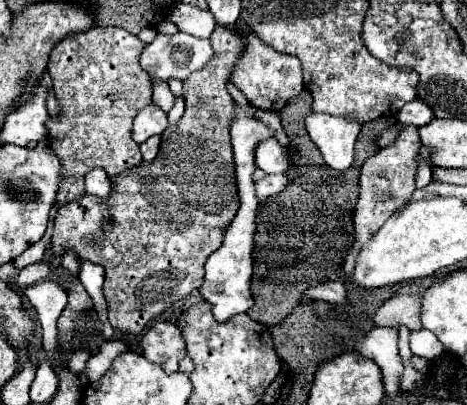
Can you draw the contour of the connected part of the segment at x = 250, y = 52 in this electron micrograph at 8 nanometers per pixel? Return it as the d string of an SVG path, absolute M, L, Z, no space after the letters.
M244 33L244 37L248 39L248 45L246 45L242 59L236 63L236 67L232 71L232 83L246 95L246 99L254 107L266 109L266 111L280 111L304 87L300 61L298 61L298 57L282 55L282 53L274 51L272 47L268 47L266 43L256 39L252 33Z

